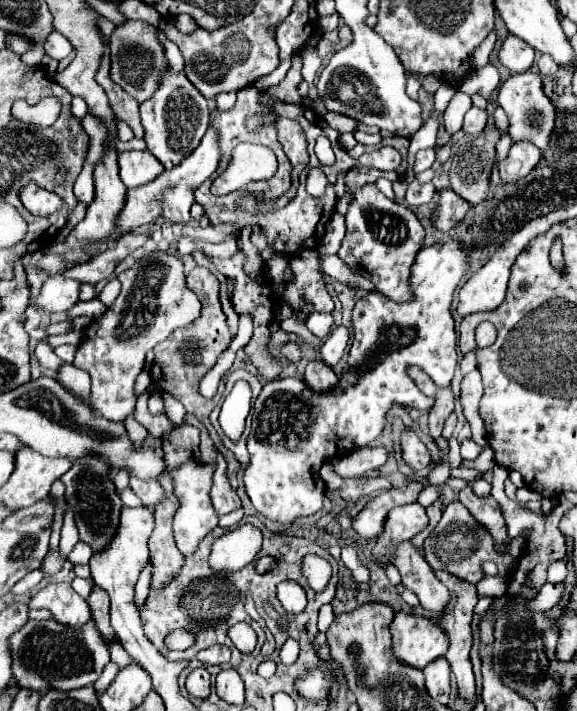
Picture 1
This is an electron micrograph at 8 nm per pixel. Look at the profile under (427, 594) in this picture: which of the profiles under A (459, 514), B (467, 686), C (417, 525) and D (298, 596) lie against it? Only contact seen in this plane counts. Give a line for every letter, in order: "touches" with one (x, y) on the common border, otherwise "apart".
A: touches (428, 563)
B: touches (445, 586)
C: touches (398, 547)
D: apart

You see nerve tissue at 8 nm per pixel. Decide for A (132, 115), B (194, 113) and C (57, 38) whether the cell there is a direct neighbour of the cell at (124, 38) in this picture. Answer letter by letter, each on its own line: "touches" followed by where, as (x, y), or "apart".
A: touches (113, 80)
B: touches (157, 87)
C: apart

